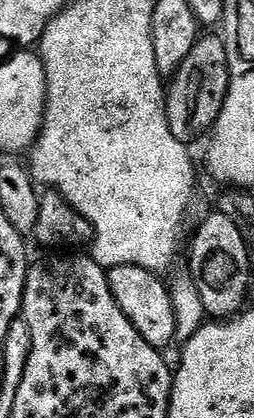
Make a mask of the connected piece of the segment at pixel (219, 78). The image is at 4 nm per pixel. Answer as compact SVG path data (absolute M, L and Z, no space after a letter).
M201 36L186 59L182 59L175 73L171 74L170 84L166 89L168 126L174 139L189 143L211 130L224 106L229 83L230 71L223 40L219 36Z

